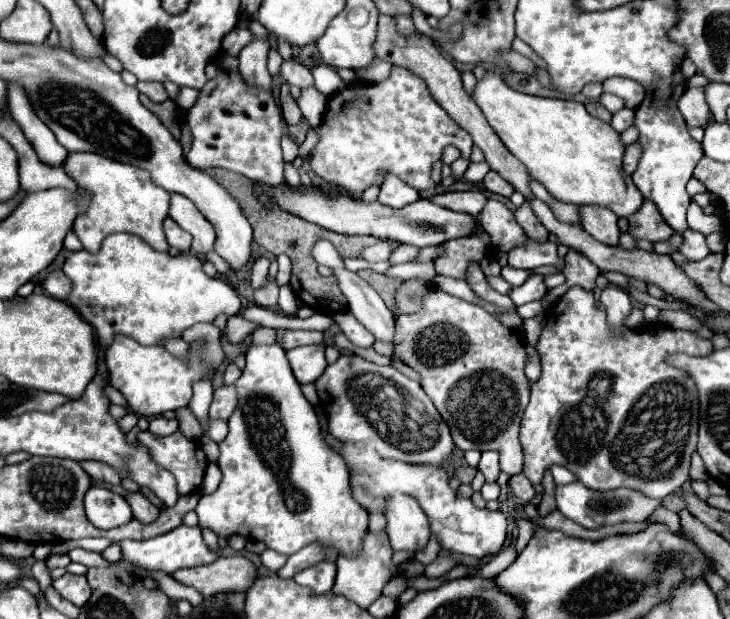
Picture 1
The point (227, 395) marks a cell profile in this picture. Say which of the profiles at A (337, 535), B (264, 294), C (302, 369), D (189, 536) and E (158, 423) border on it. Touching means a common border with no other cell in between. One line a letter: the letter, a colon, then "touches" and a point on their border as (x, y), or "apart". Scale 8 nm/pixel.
A: touches (237, 402)
B: apart
C: apart
D: apart
E: apart

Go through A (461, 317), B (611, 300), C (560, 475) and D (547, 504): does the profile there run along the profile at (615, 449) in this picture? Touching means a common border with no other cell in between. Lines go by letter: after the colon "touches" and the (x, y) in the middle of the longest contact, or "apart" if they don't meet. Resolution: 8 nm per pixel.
A: touches (519, 428)
B: touches (610, 323)
C: touches (565, 467)
D: touches (542, 477)

